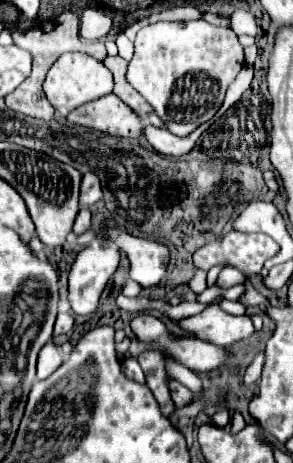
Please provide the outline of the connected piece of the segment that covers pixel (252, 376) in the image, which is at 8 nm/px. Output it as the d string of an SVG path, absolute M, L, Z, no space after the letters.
M264 350L256 352L256 356L254 356L252 364L246 368L246 374L244 374L244 384L246 384L246 386L252 386L252 384L256 384L256 382L260 380L260 374L262 374L264 360L266 360L266 356L264 356Z

